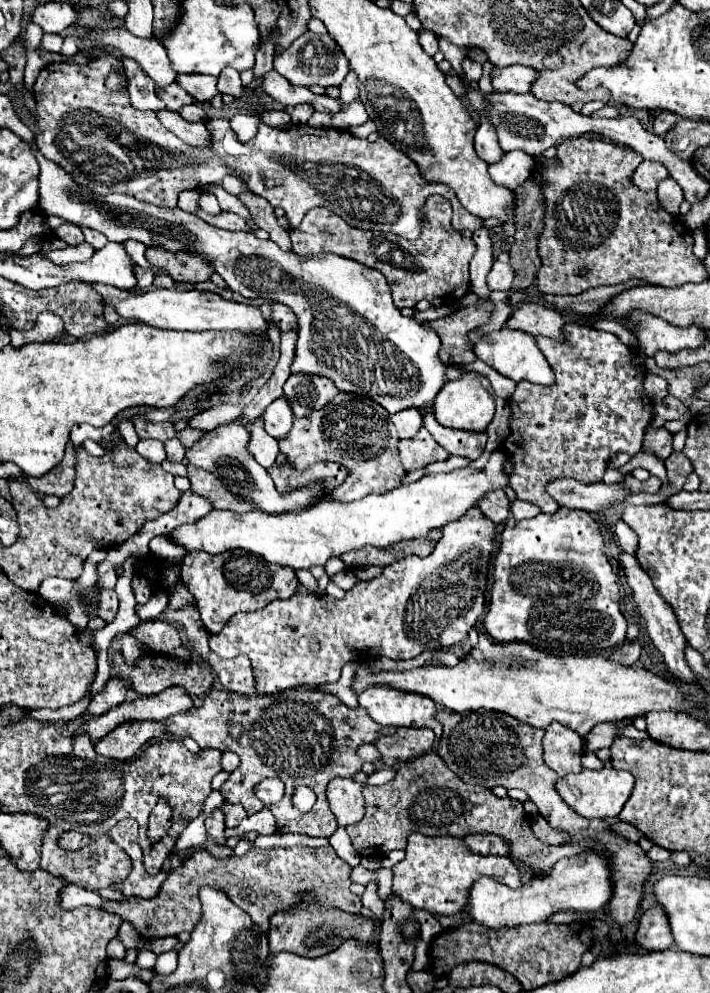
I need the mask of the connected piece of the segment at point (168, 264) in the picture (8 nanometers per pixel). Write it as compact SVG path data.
M146 249L146 259L150 265L170 275L176 283L196 285L198 281L208 281L208 277L214 273L214 269L210 269L196 253L174 255L166 253L166 249Z

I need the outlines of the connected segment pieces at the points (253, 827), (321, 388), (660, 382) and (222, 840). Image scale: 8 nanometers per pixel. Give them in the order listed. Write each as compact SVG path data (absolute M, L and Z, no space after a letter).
M262 809L250 817L246 817L236 829L226 829L226 835L242 835L248 831L258 831L260 835L276 833L276 819L270 809Z
M292 375L284 383L284 397L292 407L294 417L310 417L312 411L324 409L334 397L338 389L326 377L302 377Z
M646 373L642 385L644 385L644 391L650 395L650 399L652 399L654 403L664 401L664 397L668 395L668 383L666 383L662 377L658 377L658 375Z
M214 809L212 815L206 819L206 833L216 845L226 845L226 835L224 835L224 815L220 809Z

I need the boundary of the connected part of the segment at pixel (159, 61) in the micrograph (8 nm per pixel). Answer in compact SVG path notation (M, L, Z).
M96 29L92 39L108 47L116 47L122 53L122 57L134 59L158 89L164 89L174 83L176 73L170 69L166 49L154 37L140 39L124 29Z

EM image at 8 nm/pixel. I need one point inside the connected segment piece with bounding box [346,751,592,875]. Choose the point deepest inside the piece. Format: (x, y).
(421, 798)

